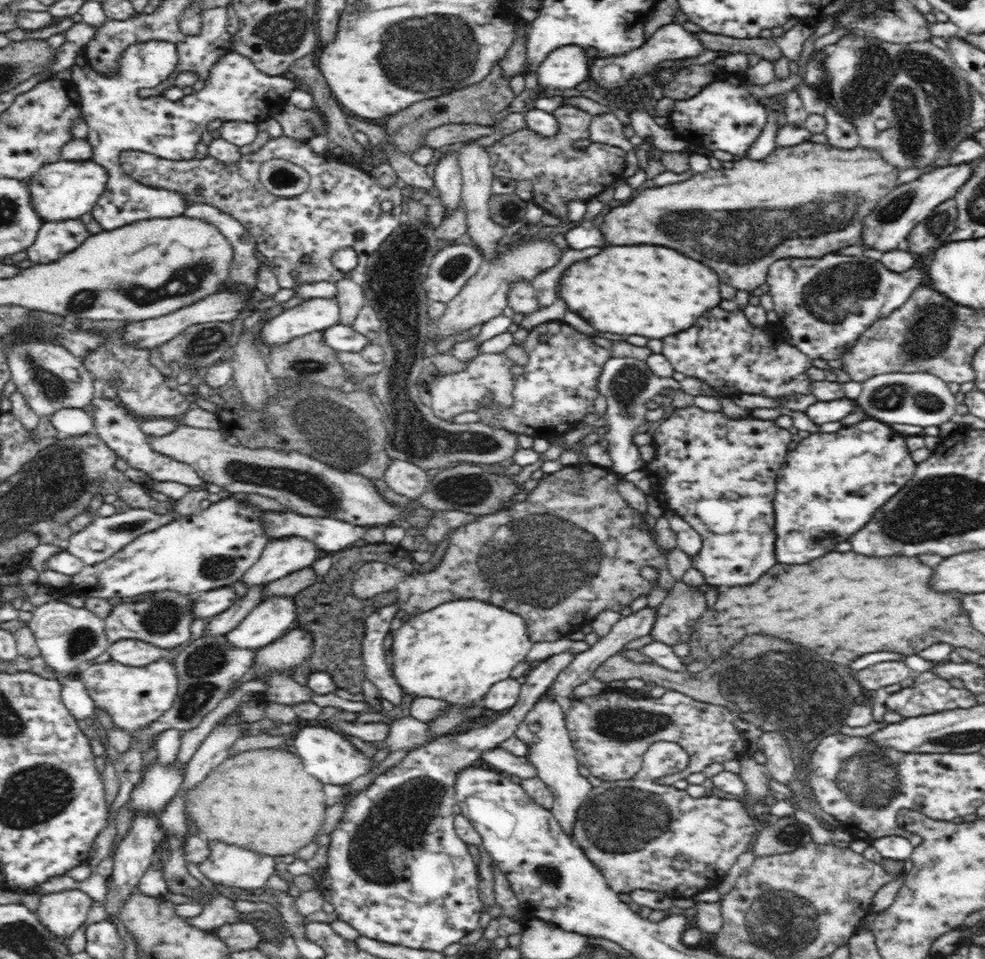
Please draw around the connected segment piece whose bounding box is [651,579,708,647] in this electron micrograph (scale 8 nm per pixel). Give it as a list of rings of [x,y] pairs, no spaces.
[[[676,579],[655,610],[651,635],[654,640],[672,647],[678,644],[682,634],[689,632],[706,609],[704,592],[698,586],[688,586],[681,579]]]

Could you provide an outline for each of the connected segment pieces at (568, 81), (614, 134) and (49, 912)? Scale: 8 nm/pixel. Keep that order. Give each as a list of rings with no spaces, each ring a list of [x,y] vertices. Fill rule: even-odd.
[[[568,45],[552,50],[536,70],[544,90],[570,90],[588,76],[588,56],[581,46]]]
[[[614,113],[596,115],[589,126],[589,133],[592,142],[604,142],[626,152],[626,165],[621,177],[628,178],[636,173],[638,158],[633,145],[624,137],[624,125]]]
[[[66,890],[41,895],[36,915],[56,937],[68,941],[72,933],[86,922],[92,899],[80,890]]]

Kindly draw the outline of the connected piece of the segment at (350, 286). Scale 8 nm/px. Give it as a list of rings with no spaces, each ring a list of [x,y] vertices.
[[[350,278],[337,282],[336,286],[338,288],[336,300],[339,302],[339,308],[341,308],[340,322],[338,324],[352,327],[353,319],[367,305],[363,286],[352,282]]]

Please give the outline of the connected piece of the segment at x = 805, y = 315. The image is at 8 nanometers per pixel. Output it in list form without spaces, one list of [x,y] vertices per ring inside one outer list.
[[[826,254],[816,258],[784,258],[769,267],[767,280],[770,286],[769,296],[773,301],[773,312],[778,315],[778,327],[788,340],[794,343],[802,353],[816,360],[836,360],[858,341],[872,322],[888,317],[894,310],[903,306],[916,290],[922,278],[921,268],[914,266],[904,274],[887,270],[878,260],[857,256],[838,256]]]

